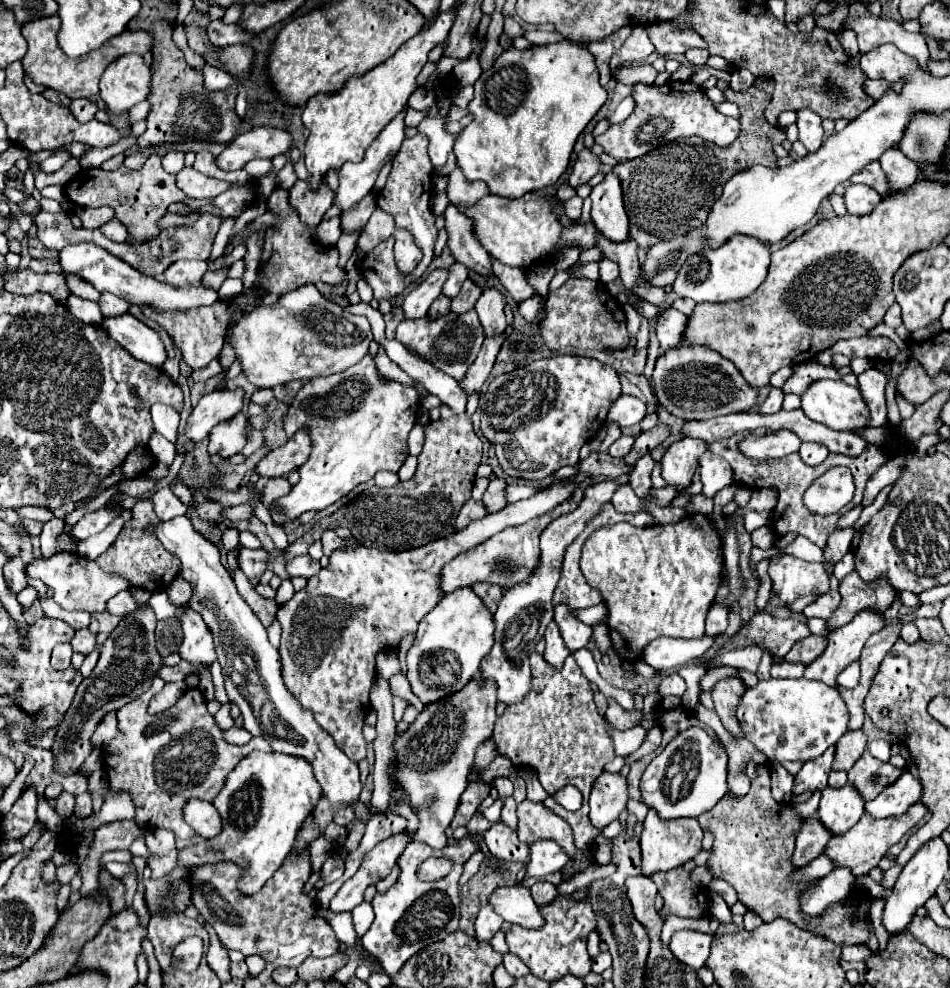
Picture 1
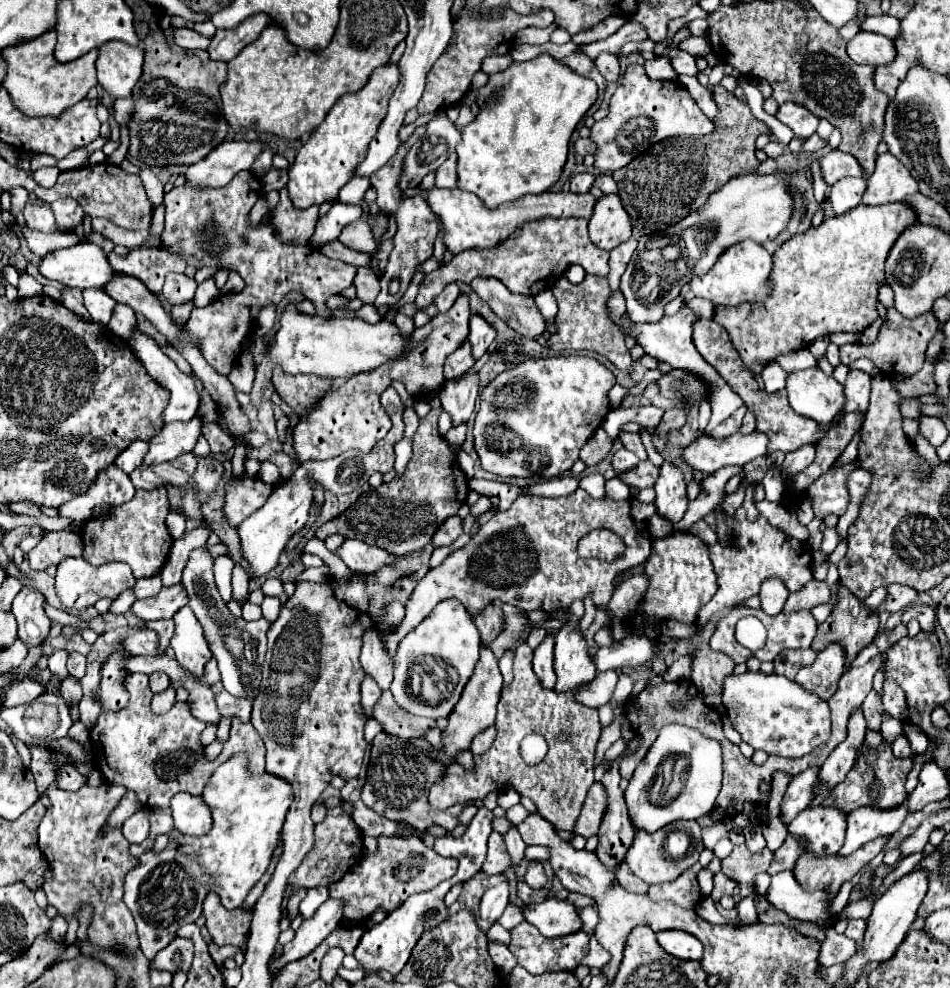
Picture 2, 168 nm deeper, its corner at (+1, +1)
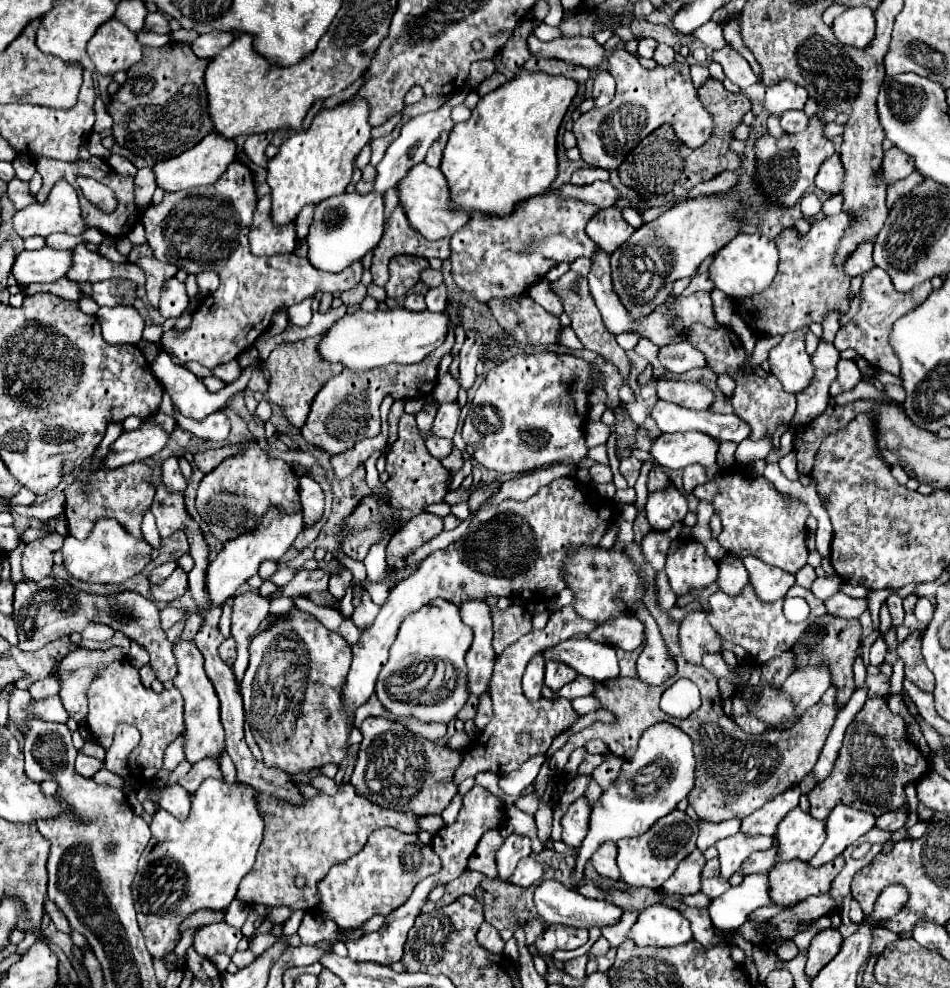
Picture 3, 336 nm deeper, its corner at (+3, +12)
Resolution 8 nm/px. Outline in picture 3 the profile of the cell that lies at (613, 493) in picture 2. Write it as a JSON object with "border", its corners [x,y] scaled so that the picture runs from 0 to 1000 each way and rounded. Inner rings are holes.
{"border":[[[624,470],[620,474],[622,482],[624,482],[624,488],[628,490],[637,490],[637,488],[645,488],[645,476],[641,470]]]}

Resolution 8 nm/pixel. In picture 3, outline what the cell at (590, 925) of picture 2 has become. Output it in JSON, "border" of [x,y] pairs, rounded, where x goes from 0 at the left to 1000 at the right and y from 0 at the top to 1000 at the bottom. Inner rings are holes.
{"border":[[[687,733],[675,745],[666,769],[656,771],[652,787],[641,796],[641,800],[633,804],[631,812],[622,812],[620,842],[612,854],[603,889],[607,889],[607,893],[616,889],[616,874],[635,852],[675,846],[687,836],[687,832],[708,822],[711,816],[732,798],[732,777],[734,769],[729,761],[729,749],[725,749],[717,737],[711,737],[711,733]]]}

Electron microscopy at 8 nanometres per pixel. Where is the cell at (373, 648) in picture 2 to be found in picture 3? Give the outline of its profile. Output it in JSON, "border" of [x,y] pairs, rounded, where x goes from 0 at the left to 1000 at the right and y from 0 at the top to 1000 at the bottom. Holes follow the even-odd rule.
{"border":[[[384,599],[384,601],[382,601],[382,609],[374,615],[369,628],[384,640],[386,636],[391,636],[391,632],[393,632],[393,628],[395,628],[397,621],[399,621],[399,613],[395,613],[395,611],[391,609],[388,601]]]}

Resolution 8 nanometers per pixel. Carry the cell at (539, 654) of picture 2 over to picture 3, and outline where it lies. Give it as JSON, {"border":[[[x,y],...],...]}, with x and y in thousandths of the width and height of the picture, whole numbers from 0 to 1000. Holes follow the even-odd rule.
{"border":[[[563,662],[559,670],[553,676],[551,682],[551,700],[557,709],[567,709],[569,706],[569,696],[574,688],[574,666],[572,662]]]}

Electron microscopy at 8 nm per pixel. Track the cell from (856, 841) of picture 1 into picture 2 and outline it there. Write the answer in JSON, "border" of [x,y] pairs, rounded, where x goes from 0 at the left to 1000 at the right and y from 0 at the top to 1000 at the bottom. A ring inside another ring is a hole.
{"border":[[[921,849],[887,869],[883,869],[883,865],[875,865],[871,869],[843,865],[835,878],[835,886],[847,902],[871,902],[875,912],[883,904],[883,898],[889,892],[896,892],[929,859],[932,853],[934,849]]]}

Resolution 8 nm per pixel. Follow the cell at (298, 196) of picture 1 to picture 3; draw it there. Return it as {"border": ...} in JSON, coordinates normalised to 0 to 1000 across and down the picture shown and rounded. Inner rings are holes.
{"border":[[[275,198],[271,204],[266,229],[262,235],[264,255],[271,259],[285,259],[296,255],[308,255],[313,247],[311,237],[311,225],[304,225],[300,229],[287,227],[285,215],[285,198]]]}

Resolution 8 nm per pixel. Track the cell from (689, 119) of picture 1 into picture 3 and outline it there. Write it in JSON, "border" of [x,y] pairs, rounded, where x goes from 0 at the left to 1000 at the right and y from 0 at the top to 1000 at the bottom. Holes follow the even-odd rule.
{"border":[[[654,49],[639,61],[639,71],[649,83],[649,95],[645,103],[637,109],[624,109],[618,115],[612,115],[612,119],[603,126],[607,150],[612,152],[612,160],[618,166],[637,172],[652,170],[658,158],[681,136],[698,126],[706,126],[715,142],[725,150],[736,150],[746,142],[751,121],[734,97],[734,89],[727,83],[723,65],[711,63],[706,67],[692,67],[681,71],[675,67],[671,57]]]}

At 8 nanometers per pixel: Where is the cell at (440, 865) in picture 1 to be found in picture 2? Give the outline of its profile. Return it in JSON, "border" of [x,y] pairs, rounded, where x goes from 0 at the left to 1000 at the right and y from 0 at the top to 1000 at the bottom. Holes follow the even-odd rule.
{"border":[[[399,847],[397,859],[391,865],[369,878],[369,882],[365,882],[355,894],[346,896],[346,908],[363,914],[359,936],[369,938],[369,934],[374,936],[388,930],[397,920],[403,920],[405,924],[416,922],[431,906],[456,900],[464,892],[475,890],[479,882],[479,869],[460,865],[456,859],[447,857],[441,847]]]}

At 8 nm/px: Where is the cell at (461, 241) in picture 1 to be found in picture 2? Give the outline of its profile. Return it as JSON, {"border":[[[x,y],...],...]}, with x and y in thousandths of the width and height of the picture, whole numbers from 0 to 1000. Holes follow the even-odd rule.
{"border":[[[502,282],[496,290],[542,337],[557,343],[565,343],[574,337],[574,323],[561,301],[538,299],[538,295],[534,295],[523,282]]]}

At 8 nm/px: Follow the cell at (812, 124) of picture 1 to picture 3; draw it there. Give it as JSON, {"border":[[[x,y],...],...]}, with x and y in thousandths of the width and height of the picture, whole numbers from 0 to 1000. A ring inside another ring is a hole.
{"border":[[[824,81],[814,89],[807,89],[805,111],[816,117],[824,117],[831,111],[845,111],[849,103],[847,89],[835,85],[833,81]]]}

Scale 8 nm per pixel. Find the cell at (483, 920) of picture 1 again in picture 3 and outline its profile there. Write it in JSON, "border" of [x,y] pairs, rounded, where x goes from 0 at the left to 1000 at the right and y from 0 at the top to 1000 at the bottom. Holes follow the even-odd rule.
{"border":[[[538,844],[536,850],[529,852],[529,856],[523,862],[523,883],[525,891],[534,893],[534,889],[540,885],[540,879],[551,866],[559,864],[559,852],[555,846],[544,846]]]}

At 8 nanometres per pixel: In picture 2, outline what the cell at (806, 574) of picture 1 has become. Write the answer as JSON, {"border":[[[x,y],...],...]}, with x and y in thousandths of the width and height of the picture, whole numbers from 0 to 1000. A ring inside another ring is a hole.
{"border":[[[778,513],[772,523],[776,527],[772,550],[761,552],[761,554],[755,550],[753,554],[746,554],[748,568],[753,562],[751,574],[755,580],[757,596],[748,604],[748,608],[742,610],[742,614],[736,618],[734,633],[742,633],[751,620],[761,618],[765,614],[774,614],[778,608],[797,602],[803,586],[807,586],[807,584],[822,584],[833,600],[841,598],[841,594],[845,594],[845,590],[856,586],[854,574],[856,562],[851,550],[843,550],[826,540],[822,535],[812,532],[803,521],[799,521],[795,527],[788,527],[786,517],[782,513]]]}

